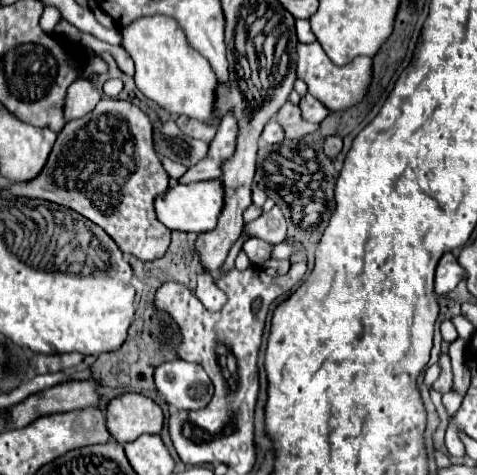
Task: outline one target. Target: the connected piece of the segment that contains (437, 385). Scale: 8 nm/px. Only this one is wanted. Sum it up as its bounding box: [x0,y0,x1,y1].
[433,354,453,394]

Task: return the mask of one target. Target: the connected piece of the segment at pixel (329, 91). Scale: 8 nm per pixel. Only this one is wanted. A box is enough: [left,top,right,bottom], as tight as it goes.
[297,42,371,110]

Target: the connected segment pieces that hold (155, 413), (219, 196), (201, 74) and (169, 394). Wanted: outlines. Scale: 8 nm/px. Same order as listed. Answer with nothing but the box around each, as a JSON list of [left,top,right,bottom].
[[105,394,163,444],[155,180,223,232],[119,14,217,126],[153,360,213,410]]

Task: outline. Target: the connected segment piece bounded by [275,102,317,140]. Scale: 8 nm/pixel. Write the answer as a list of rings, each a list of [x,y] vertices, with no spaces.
[[[285,102],[281,106],[281,110],[277,112],[275,120],[283,126],[283,132],[285,132],[285,138],[291,138],[291,140],[301,140],[303,136],[311,134],[317,126],[315,124],[309,124],[301,118],[301,112],[299,112],[299,106],[291,104],[291,102]]]

